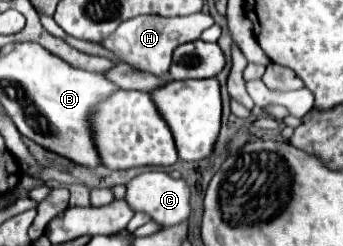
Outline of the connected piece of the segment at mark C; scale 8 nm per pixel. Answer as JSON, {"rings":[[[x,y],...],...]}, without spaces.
{"rings":[[[149,171],[141,173],[127,183],[127,197],[125,201],[135,211],[145,211],[157,221],[159,225],[171,227],[187,221],[191,217],[191,185],[183,179],[173,179],[165,171]]]}

